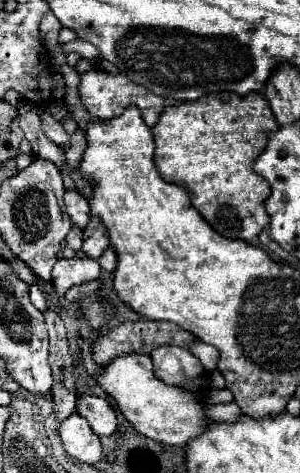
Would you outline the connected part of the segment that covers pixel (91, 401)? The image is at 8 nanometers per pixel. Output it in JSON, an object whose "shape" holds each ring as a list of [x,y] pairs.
{"shape":[[[81,394],[77,396],[77,412],[89,422],[91,430],[99,436],[109,436],[117,428],[115,410],[109,406],[105,398]]]}

